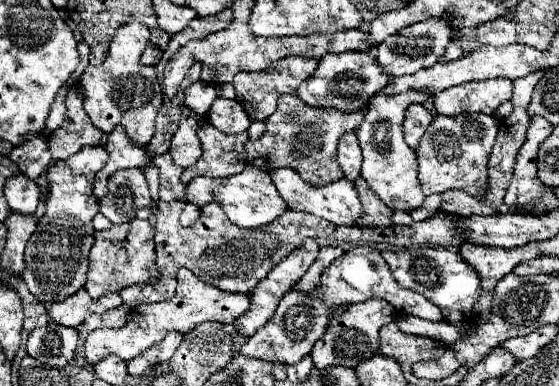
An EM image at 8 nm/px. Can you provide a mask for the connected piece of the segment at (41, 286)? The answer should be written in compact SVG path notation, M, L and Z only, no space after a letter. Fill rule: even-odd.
M85 146L67 160L57 160L47 170L47 210L35 228L27 248L23 280L31 294L43 304L53 304L69 298L83 288L89 268L89 250L93 246L95 228L91 224L93 216L99 212L99 200L93 196L93 180L97 170L107 162L105 146Z

